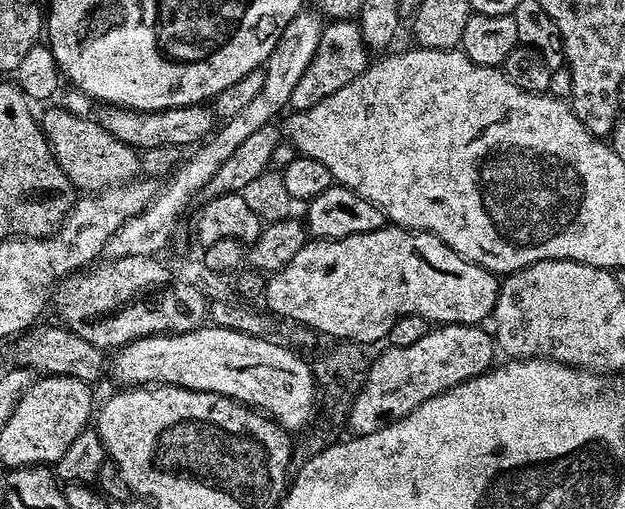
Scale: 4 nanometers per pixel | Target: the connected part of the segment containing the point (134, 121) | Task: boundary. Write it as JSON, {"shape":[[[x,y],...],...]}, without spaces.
{"shape":[[[102,104],[97,108],[99,109],[96,114],[97,122],[112,136],[116,136],[118,140],[139,152],[148,148],[157,148],[159,144],[190,148],[209,138],[216,129],[213,109],[206,104],[173,106],[167,110],[127,110],[124,106],[109,104]]]}

